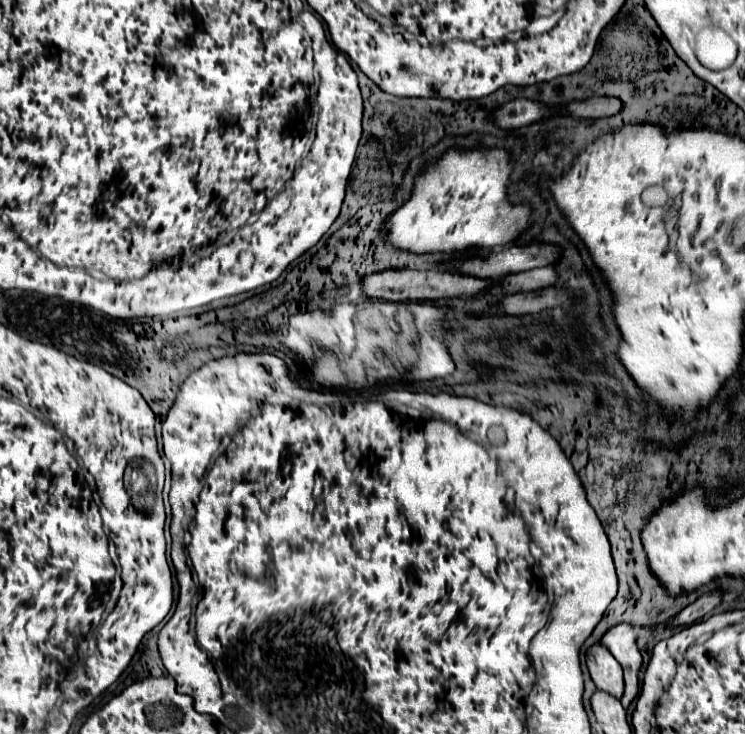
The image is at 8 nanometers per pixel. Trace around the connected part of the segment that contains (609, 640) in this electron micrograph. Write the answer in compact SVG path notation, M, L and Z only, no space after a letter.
M618 623L602 635L600 643L604 643L604 647L610 649L610 653L624 669L624 695L620 701L628 709L630 701L638 695L638 671L642 665L642 655L636 645L636 633L632 625Z

